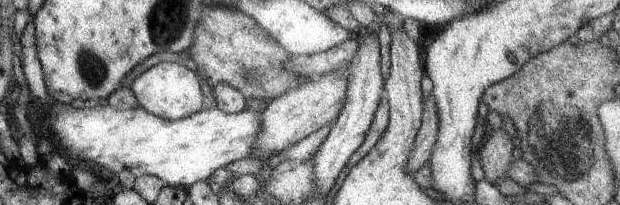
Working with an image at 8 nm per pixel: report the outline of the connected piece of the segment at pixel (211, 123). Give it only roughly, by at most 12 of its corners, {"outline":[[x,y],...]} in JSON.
{"outline":[[32,20],[24,89],[74,162],[187,187],[251,156],[261,114],[50,103]]}

